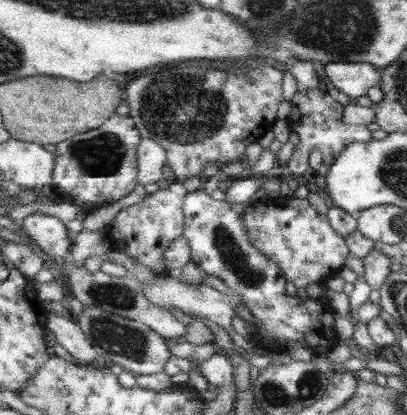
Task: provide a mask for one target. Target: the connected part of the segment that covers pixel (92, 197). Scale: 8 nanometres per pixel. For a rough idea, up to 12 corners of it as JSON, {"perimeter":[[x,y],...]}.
{"perimeter":[[135,120],[55,145],[49,192],[86,212],[139,184]]}

